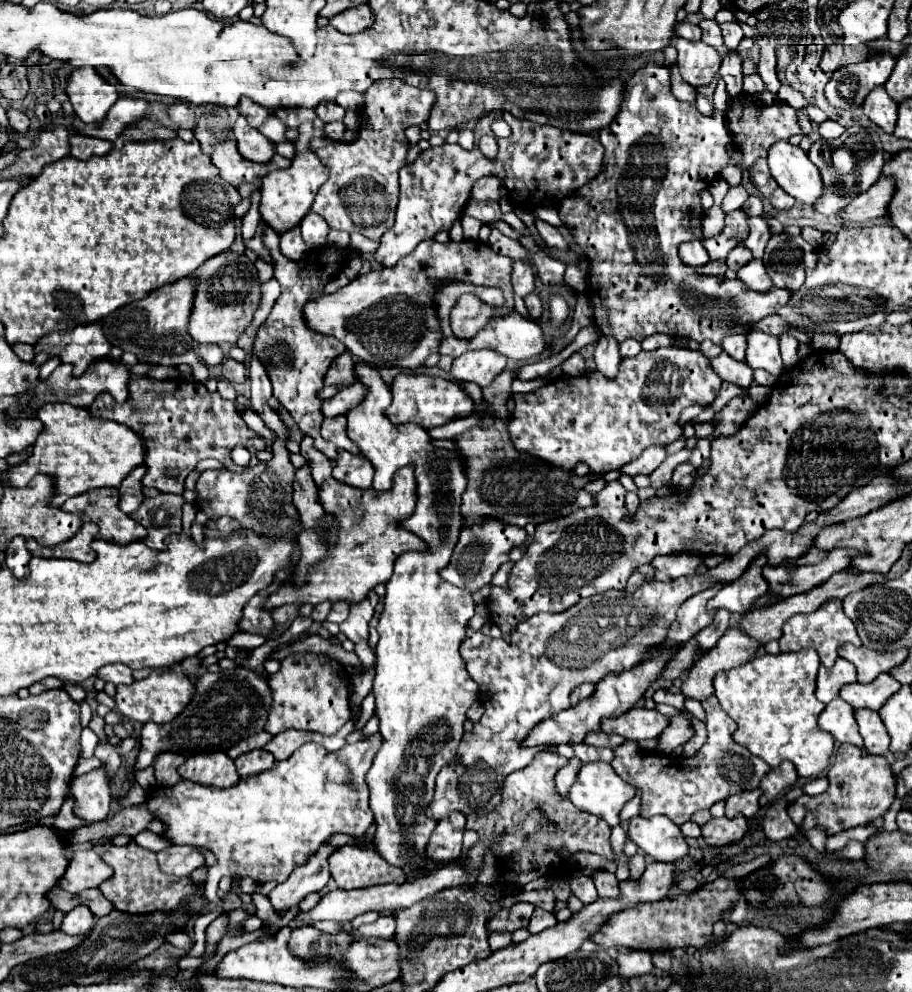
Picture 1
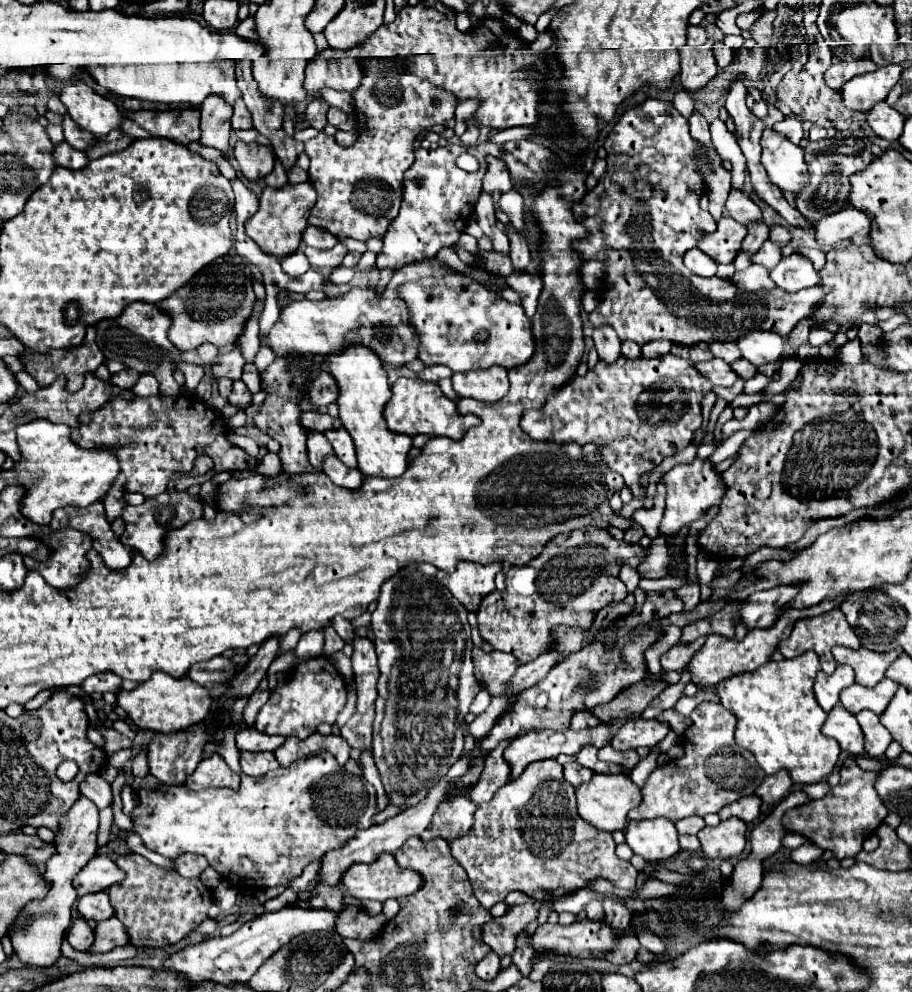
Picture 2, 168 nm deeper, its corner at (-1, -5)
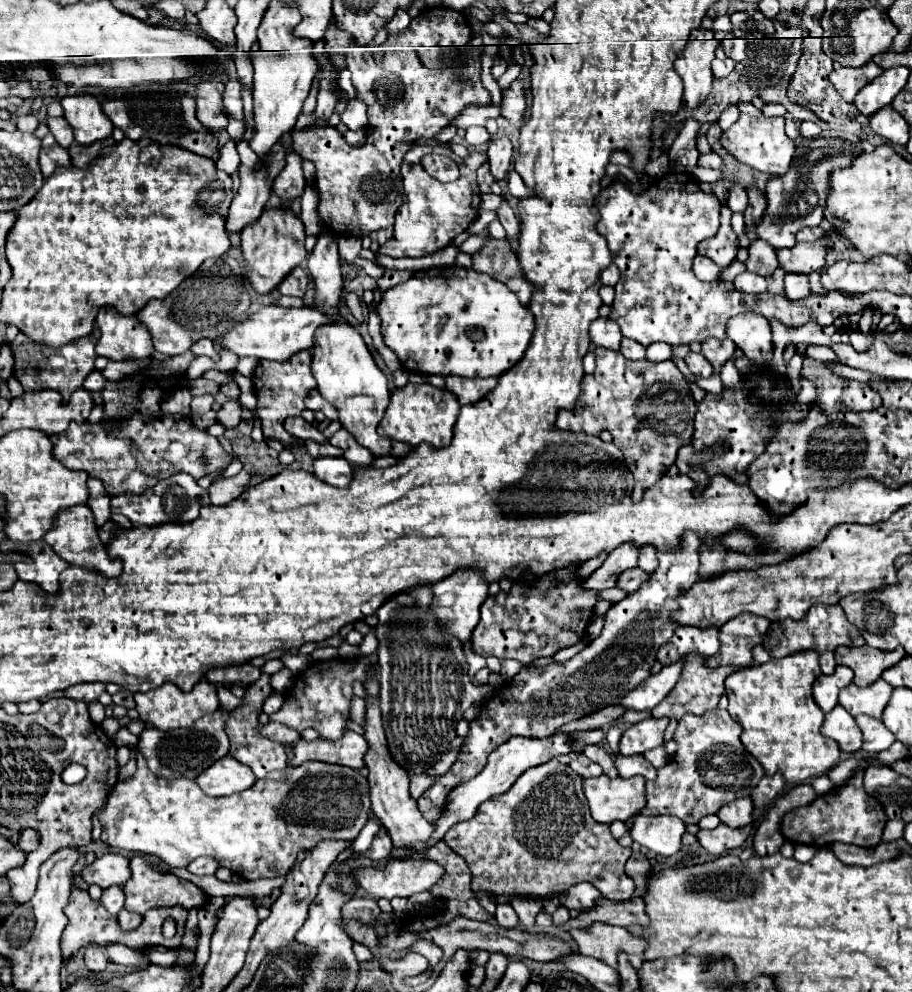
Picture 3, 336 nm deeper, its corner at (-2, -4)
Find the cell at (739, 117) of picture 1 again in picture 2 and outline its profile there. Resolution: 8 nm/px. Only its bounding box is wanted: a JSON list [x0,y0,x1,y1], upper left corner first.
[773,118,803,144]

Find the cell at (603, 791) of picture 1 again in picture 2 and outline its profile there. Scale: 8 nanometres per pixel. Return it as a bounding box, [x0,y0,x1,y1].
[577,774,641,832]

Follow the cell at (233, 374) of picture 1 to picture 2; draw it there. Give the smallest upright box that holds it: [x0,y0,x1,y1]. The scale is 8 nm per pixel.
[229,380,251,406]

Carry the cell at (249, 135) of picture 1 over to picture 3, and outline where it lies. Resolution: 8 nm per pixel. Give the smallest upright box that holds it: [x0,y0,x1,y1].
[226,141,286,233]

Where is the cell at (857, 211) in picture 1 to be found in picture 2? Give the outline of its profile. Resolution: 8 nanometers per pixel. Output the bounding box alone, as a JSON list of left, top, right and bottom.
[817,206,869,246]

